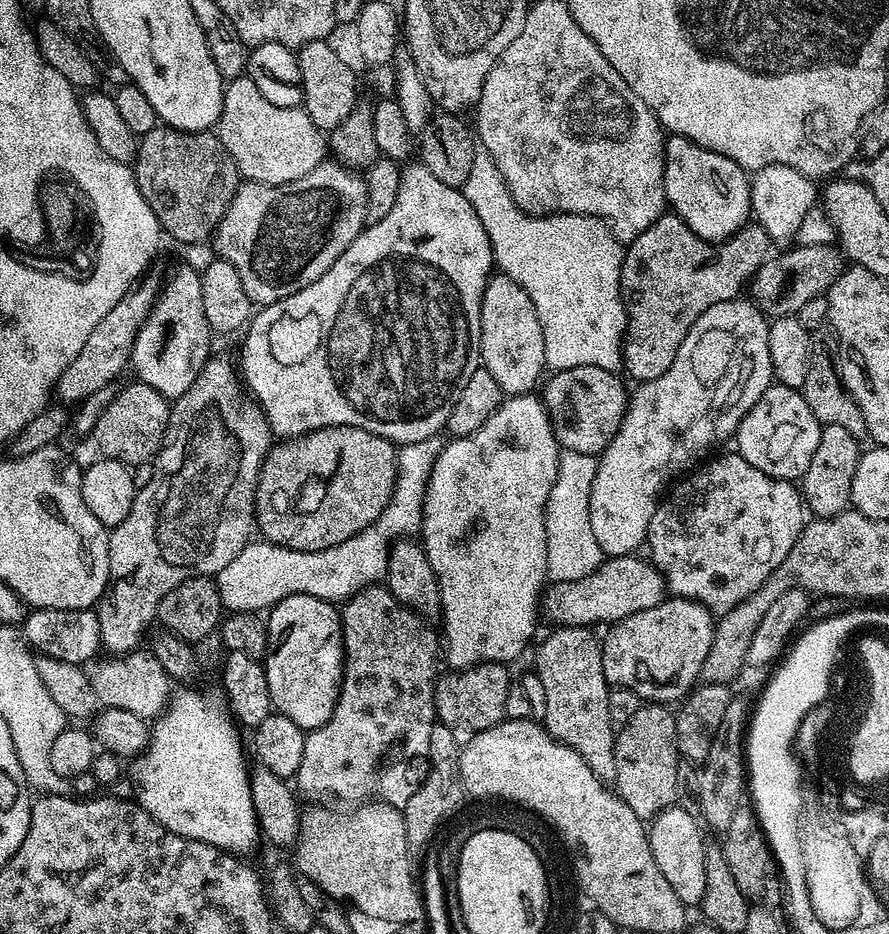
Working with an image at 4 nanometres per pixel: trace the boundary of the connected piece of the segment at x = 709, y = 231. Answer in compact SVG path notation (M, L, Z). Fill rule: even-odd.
M669 135L664 142L664 198L667 207L675 215L681 216L703 240L719 242L733 236L740 228L749 223L752 210L752 190L750 176L745 169L740 168L730 158L705 148L699 148L685 136Z

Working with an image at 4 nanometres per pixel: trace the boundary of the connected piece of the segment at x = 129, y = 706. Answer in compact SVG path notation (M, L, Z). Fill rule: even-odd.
M140 651L112 654L104 658L108 660L101 659L93 663L90 668L90 679L96 699L104 708L130 710L138 714L138 718L152 722L168 707L170 677L166 674L162 662L158 662L158 658L153 656L151 651Z

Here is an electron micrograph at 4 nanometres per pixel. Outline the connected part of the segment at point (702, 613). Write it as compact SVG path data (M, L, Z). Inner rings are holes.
M665 598L650 610L638 610L638 614L616 621L605 632L600 653L609 685L632 688L641 701L667 705L672 702L668 700L683 701L697 687L702 662L710 654L710 642L716 633L716 620L697 600Z

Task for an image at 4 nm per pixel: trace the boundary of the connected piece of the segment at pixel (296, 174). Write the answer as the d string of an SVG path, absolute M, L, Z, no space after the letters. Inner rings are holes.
M247 74L225 83L218 135L221 146L230 154L230 158L234 158L236 169L245 181L289 184L310 174L310 170L326 160L325 133L314 126L303 107L274 106L274 102L262 98L262 90L254 86Z

